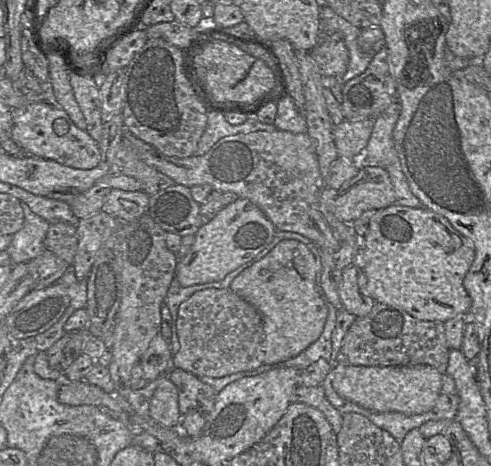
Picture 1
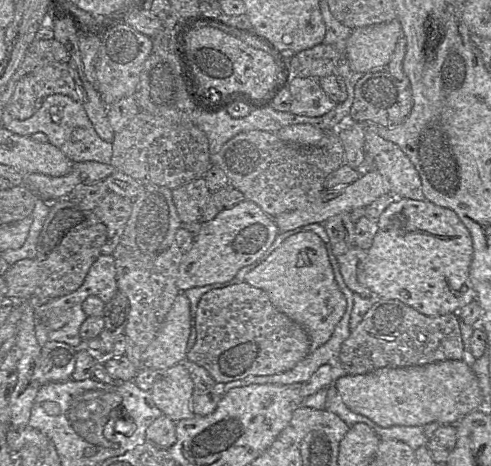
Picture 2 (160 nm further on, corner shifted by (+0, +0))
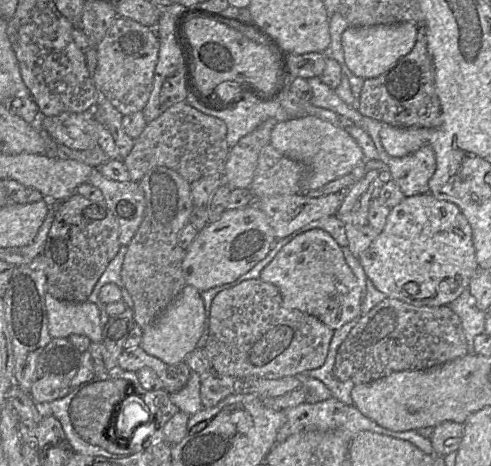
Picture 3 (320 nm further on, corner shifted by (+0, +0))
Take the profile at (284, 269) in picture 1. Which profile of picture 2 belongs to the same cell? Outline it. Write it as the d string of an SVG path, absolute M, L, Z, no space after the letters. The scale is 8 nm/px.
M312 231L299 232L285 239L246 275L244 282L264 291L278 311L306 330L311 352L329 340L347 307L346 297L335 280L325 244Z

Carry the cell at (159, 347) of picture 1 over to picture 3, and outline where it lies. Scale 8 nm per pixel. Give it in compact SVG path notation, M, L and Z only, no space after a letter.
M186 285L166 310L143 329L143 337L139 346L149 355L167 364L185 361L203 333L205 319L205 305L201 292L194 286Z

